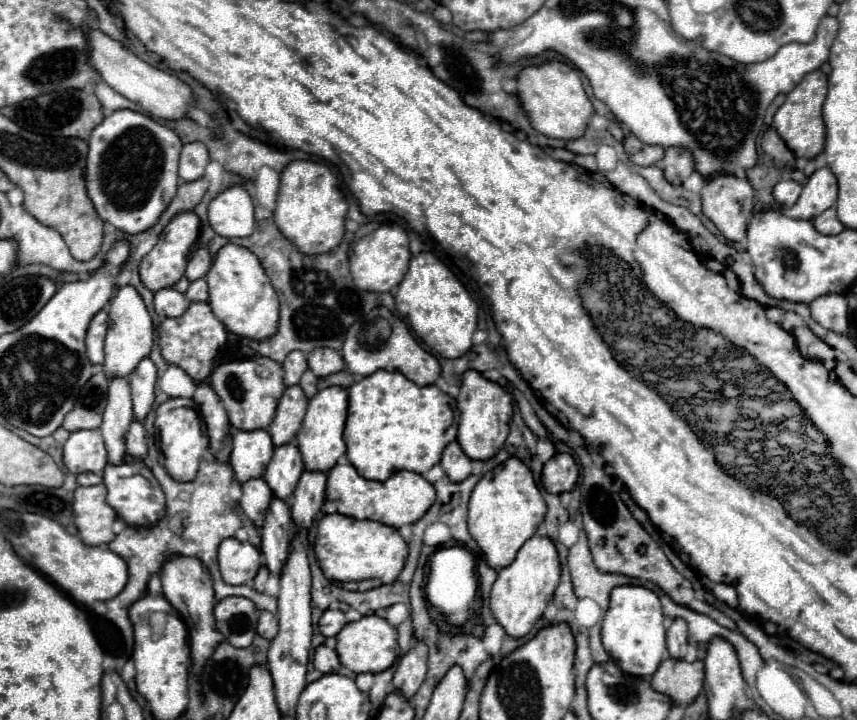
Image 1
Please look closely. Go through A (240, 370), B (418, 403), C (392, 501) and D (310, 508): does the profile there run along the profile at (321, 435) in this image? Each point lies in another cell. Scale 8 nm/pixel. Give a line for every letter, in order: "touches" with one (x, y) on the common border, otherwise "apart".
A: apart
B: touches (345, 424)
C: touches (334, 465)
D: touches (316, 471)

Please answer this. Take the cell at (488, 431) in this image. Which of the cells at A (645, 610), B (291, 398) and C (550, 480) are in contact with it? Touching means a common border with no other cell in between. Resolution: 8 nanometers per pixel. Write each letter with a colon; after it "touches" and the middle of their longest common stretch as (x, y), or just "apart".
A: apart
B: apart
C: apart

